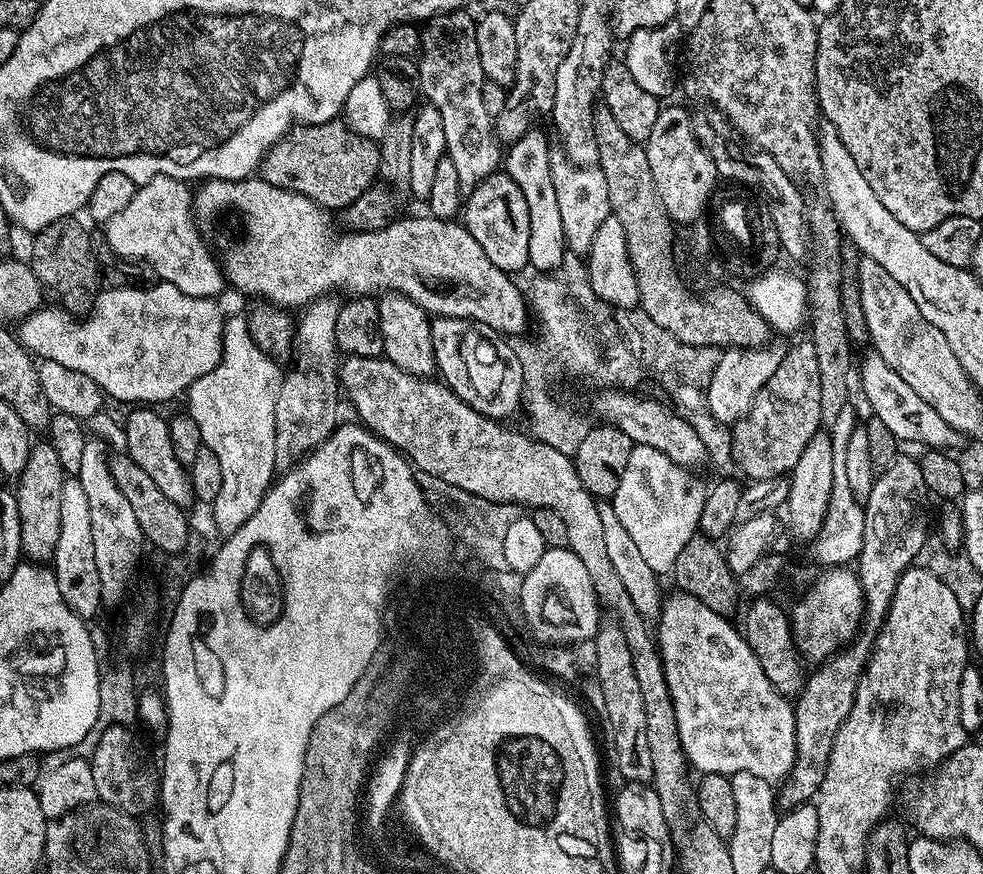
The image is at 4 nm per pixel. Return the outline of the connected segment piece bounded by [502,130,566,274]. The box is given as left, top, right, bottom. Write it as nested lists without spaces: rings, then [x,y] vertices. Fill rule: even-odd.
[[[530,130],[518,142],[514,142],[503,157],[502,164],[510,178],[518,182],[522,198],[526,198],[526,210],[530,210],[530,258],[529,265],[537,273],[547,274],[560,267],[566,255],[562,217],[558,210],[558,197],[554,194],[554,178],[550,178],[550,141],[537,130]]]

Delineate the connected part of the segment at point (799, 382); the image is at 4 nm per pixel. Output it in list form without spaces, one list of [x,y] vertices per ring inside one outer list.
[[[811,342],[796,344],[788,353],[785,351],[781,355],[778,370],[774,370],[774,378],[770,378],[770,382],[762,386],[762,390],[754,398],[748,415],[731,429],[737,469],[741,473],[745,472],[749,481],[765,480],[791,473],[802,450],[806,450],[806,442],[810,442],[810,438],[816,432],[821,431],[821,406],[822,385],[818,383],[818,354],[814,354],[814,346]]]

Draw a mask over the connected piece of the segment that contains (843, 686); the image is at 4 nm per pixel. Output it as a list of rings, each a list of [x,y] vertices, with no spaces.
[[[900,454],[888,469],[877,475],[874,486],[870,490],[870,498],[863,501],[864,541],[858,561],[860,585],[864,591],[862,627],[835,656],[823,661],[823,664],[817,667],[820,669],[813,676],[811,673],[805,679],[804,688],[795,697],[796,761],[792,767],[792,773],[778,788],[778,804],[781,809],[794,809],[800,804],[809,803],[822,786],[822,778],[826,778],[826,766],[830,762],[830,750],[834,746],[834,738],[838,738],[840,724],[846,722],[846,718],[854,706],[860,675],[864,673],[864,667],[867,666],[868,659],[872,656],[872,646],[876,643],[876,636],[880,633],[880,627],[883,626],[884,619],[888,616],[890,602],[894,598],[900,574],[905,568],[913,567],[915,560],[912,559],[923,550],[924,543],[928,540],[928,500],[930,500],[930,493],[922,478],[919,459],[911,460],[910,457]]]

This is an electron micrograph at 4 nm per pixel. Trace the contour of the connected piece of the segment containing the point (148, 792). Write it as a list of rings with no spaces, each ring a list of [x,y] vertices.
[[[112,724],[98,739],[90,759],[97,797],[126,814],[140,818],[148,807],[160,799],[160,772],[152,765],[146,749],[140,745],[131,727]]]

